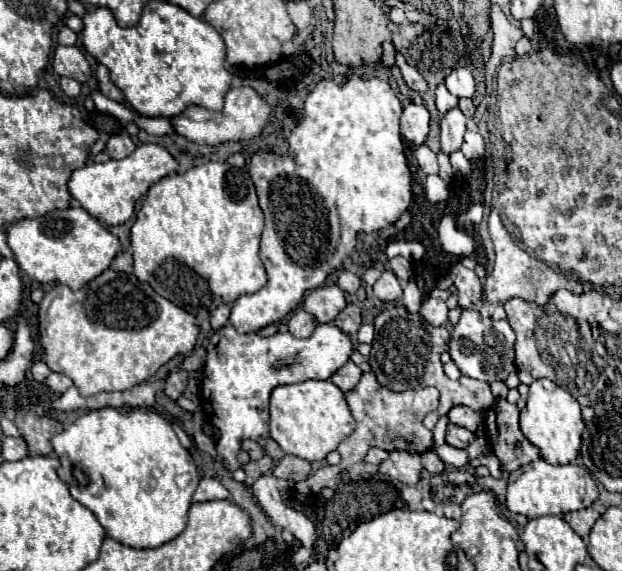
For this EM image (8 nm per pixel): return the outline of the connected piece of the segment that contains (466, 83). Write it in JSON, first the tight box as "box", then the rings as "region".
{"box":[444,68,476,98],"region":[[[456,68],[454,72],[450,72],[450,76],[444,80],[444,84],[446,84],[448,92],[458,98],[472,98],[476,92],[476,82],[468,68]]]}

